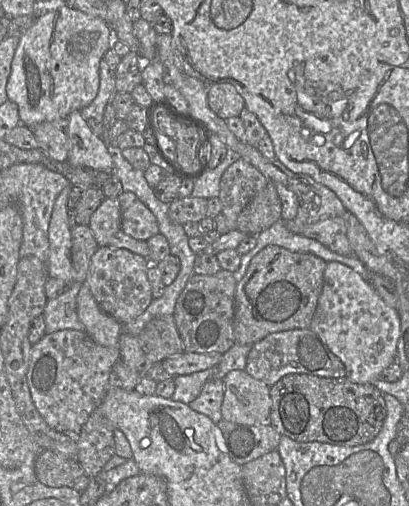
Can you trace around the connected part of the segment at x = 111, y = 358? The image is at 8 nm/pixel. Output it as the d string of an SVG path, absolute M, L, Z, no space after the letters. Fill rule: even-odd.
M74 329L45 334L40 341L32 345L27 380L32 400L45 422L56 431L68 435L79 434L83 424L101 403L109 387L111 369L119 359L118 346L99 345L86 332Z

